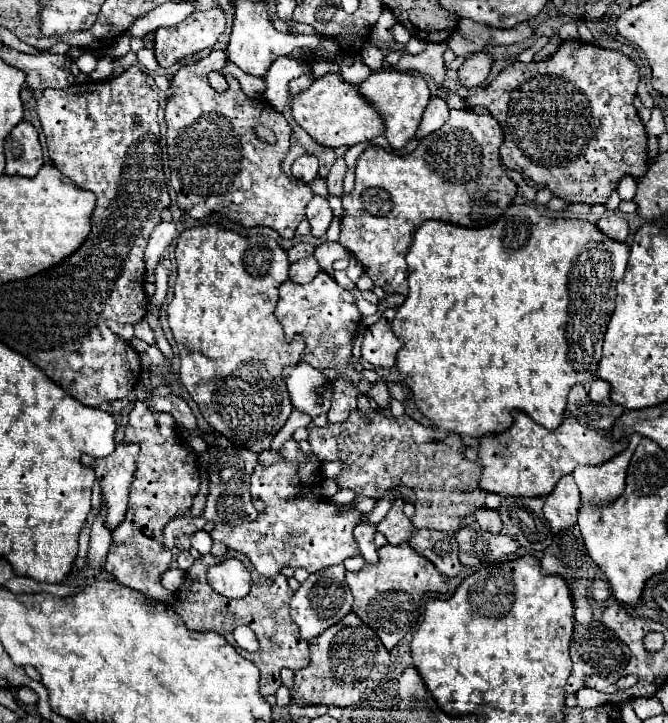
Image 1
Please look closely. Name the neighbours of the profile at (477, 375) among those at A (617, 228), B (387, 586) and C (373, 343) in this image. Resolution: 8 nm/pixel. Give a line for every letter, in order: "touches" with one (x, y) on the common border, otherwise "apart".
A: touches (607, 236)
B: apart
C: touches (396, 336)

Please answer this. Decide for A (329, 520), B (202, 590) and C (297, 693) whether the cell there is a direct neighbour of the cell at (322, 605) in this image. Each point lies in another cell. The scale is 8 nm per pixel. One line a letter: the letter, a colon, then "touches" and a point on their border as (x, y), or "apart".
A: touches (325, 568)
B: touches (293, 621)
C: touches (330, 626)

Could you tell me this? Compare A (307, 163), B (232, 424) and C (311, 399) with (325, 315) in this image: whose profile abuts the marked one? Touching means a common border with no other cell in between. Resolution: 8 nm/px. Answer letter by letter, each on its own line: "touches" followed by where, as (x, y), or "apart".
A: apart
B: touches (282, 326)
C: touches (311, 364)

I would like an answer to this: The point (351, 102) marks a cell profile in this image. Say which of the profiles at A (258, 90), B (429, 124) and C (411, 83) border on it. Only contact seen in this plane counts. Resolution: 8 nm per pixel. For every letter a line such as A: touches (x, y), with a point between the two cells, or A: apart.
A: apart
B: apart
C: touches (373, 108)

